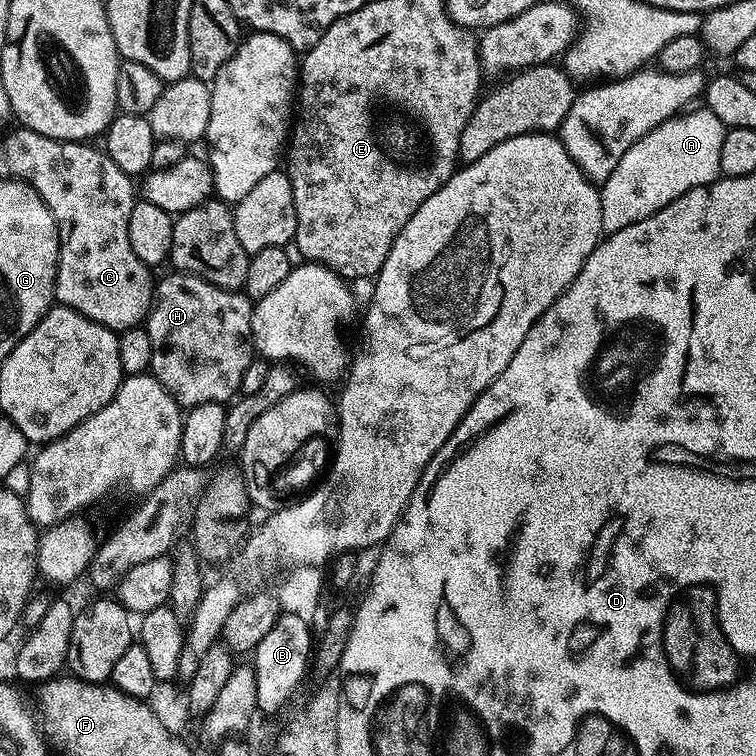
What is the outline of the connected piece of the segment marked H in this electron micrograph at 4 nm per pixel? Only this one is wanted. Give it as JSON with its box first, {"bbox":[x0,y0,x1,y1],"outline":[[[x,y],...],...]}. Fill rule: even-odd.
{"bbox":[146,270,254,410],"outline":[[[179,270],[169,271],[169,276],[164,276],[155,281],[154,295],[152,297],[152,308],[148,312],[146,327],[150,334],[150,362],[152,367],[150,369],[151,375],[155,376],[158,382],[162,382],[162,386],[168,393],[173,396],[175,400],[180,403],[181,409],[187,410],[190,408],[197,408],[203,404],[222,404],[227,405],[240,392],[240,383],[242,376],[246,372],[246,368],[250,366],[254,359],[254,345],[252,342],[252,309],[254,307],[253,301],[249,300],[244,295],[243,291],[237,290],[231,292],[225,288],[214,286],[210,282],[206,282],[197,276],[189,276],[187,272]]]}

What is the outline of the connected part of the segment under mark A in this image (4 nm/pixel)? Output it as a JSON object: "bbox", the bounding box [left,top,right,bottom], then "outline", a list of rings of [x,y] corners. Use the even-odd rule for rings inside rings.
{"bbox":[600,106,728,234],"outline":[[[706,106],[697,112],[685,111],[671,116],[666,122],[654,126],[650,134],[638,138],[614,166],[614,174],[602,181],[600,201],[602,202],[602,230],[605,234],[626,230],[642,218],[650,218],[662,206],[670,206],[674,198],[682,198],[698,186],[713,184],[721,179],[722,138],[728,129],[722,118]]]}

